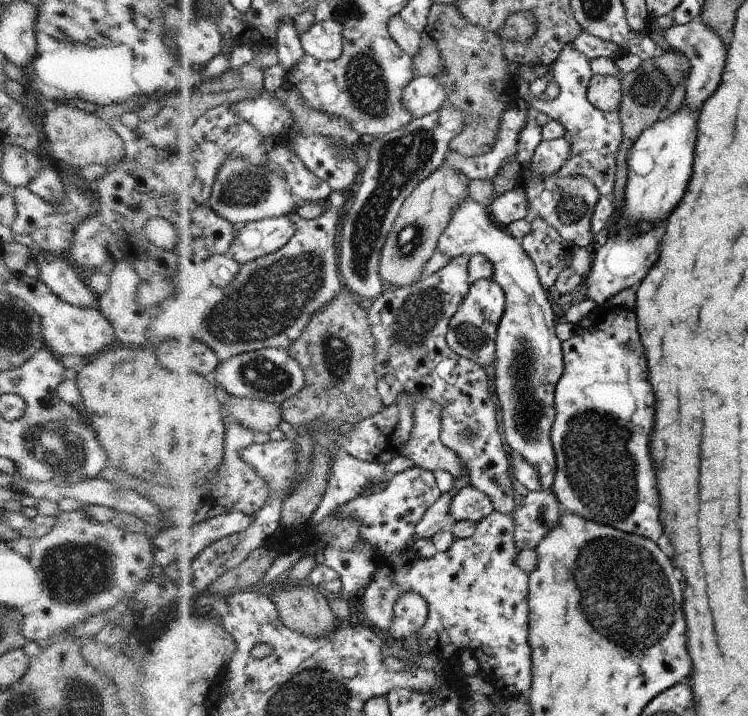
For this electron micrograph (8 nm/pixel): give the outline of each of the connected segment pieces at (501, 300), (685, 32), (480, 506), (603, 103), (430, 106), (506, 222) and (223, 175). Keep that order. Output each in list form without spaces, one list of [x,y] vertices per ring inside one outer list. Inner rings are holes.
[[[480,279],[471,284],[470,294],[467,295],[466,302],[462,304],[459,311],[451,318],[450,328],[447,334],[447,343],[451,346],[456,354],[476,362],[478,366],[493,368],[496,361],[496,348],[498,347],[498,330],[499,324],[506,314],[506,293],[497,281],[492,279]]]
[[[700,17],[688,22],[688,24],[674,26],[664,30],[664,40],[681,51],[690,60],[690,70],[685,80],[685,97],[681,106],[686,106],[694,112],[699,112],[708,96],[712,96],[722,80],[724,68],[726,68],[726,56],[728,56],[728,46],[722,42],[722,38],[704,24]]]
[[[472,485],[458,490],[450,500],[450,516],[456,521],[480,522],[496,512],[492,498]]]
[[[593,75],[587,91],[588,100],[603,111],[618,111],[623,102],[622,79],[614,75]]]
[[[432,75],[421,76],[412,80],[404,92],[404,104],[415,119],[424,118],[437,111],[446,98],[444,86],[434,80]]]
[[[524,187],[508,190],[506,194],[498,196],[492,201],[488,211],[497,226],[505,231],[512,222],[528,219],[530,214]]]
[[[230,158],[220,169],[209,205],[222,218],[243,227],[251,222],[295,214],[297,199],[290,182],[280,172],[268,170],[264,163],[256,165],[246,158]]]

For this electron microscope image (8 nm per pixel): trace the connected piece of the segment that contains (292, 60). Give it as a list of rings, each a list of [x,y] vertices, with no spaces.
[[[294,18],[282,20],[275,44],[280,64],[284,65],[284,68],[287,68],[288,73],[291,74],[291,71],[304,60],[304,56],[307,54],[298,26],[294,24]]]

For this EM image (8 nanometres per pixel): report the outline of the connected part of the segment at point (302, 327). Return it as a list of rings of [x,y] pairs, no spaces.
[[[334,189],[328,200],[330,209],[320,217],[304,219],[297,216],[296,236],[282,250],[243,264],[238,278],[226,288],[220,288],[212,280],[208,260],[196,262],[196,270],[190,268],[190,274],[188,268],[182,268],[182,274],[176,274],[174,292],[166,300],[142,308],[135,297],[139,276],[126,259],[118,260],[109,275],[108,290],[98,296],[99,311],[113,326],[117,344],[156,348],[163,340],[196,337],[215,349],[221,362],[270,347],[289,349],[302,338],[312,318],[344,290],[336,240],[349,196],[350,192],[346,190]]]

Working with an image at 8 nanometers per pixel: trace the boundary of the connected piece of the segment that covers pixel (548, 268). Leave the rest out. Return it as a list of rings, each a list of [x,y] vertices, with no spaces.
[[[530,220],[532,232],[522,238],[521,244],[528,256],[536,262],[544,288],[550,288],[556,282],[558,274],[571,267],[574,246],[565,241],[556,228],[543,220]]]

